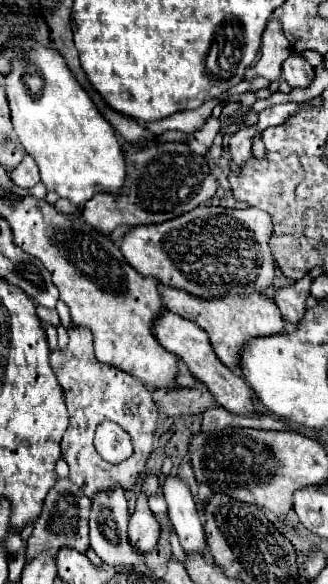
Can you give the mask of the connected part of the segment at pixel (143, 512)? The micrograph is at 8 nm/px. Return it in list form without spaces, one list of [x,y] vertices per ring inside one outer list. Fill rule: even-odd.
[[[143,491],[137,493],[137,505],[135,505],[135,513],[129,519],[127,535],[129,535],[129,543],[133,543],[133,547],[137,547],[137,551],[141,553],[147,553],[157,545],[159,523],[155,515],[149,511],[147,495]]]

